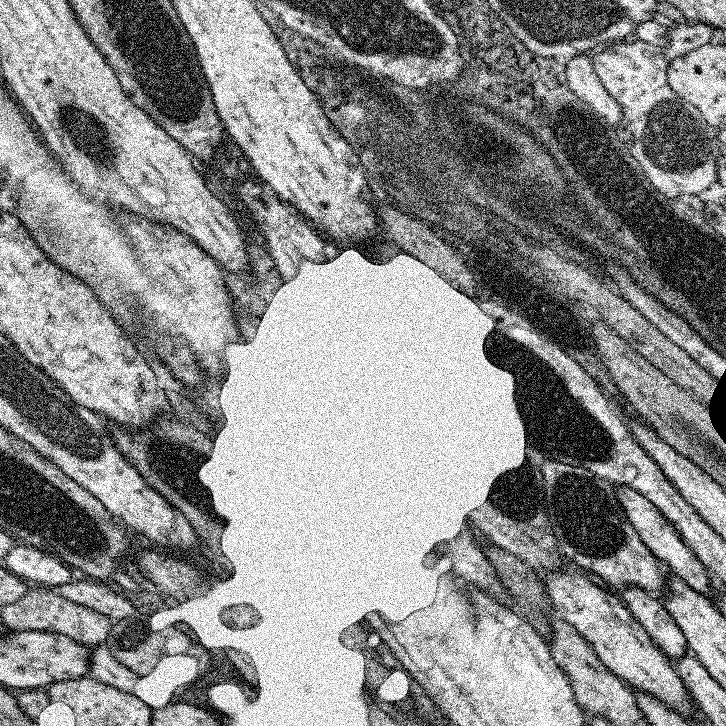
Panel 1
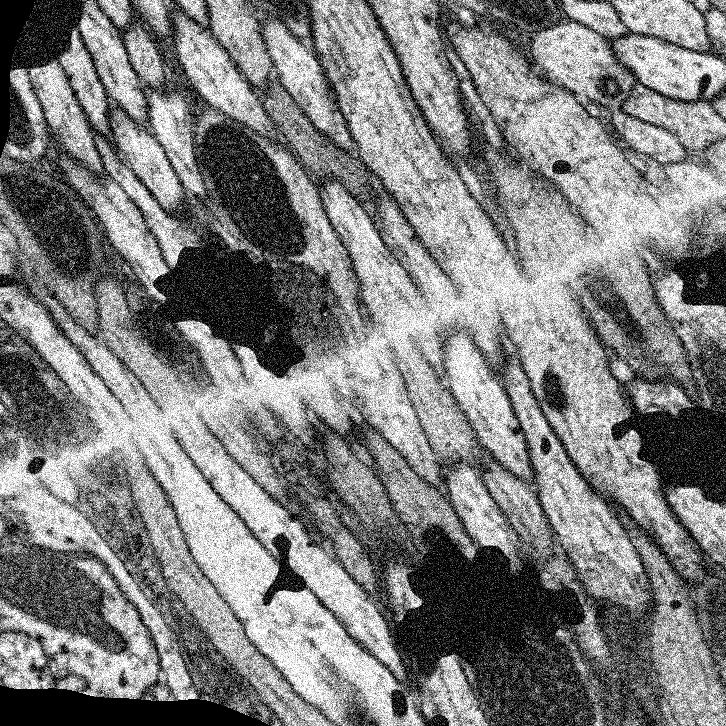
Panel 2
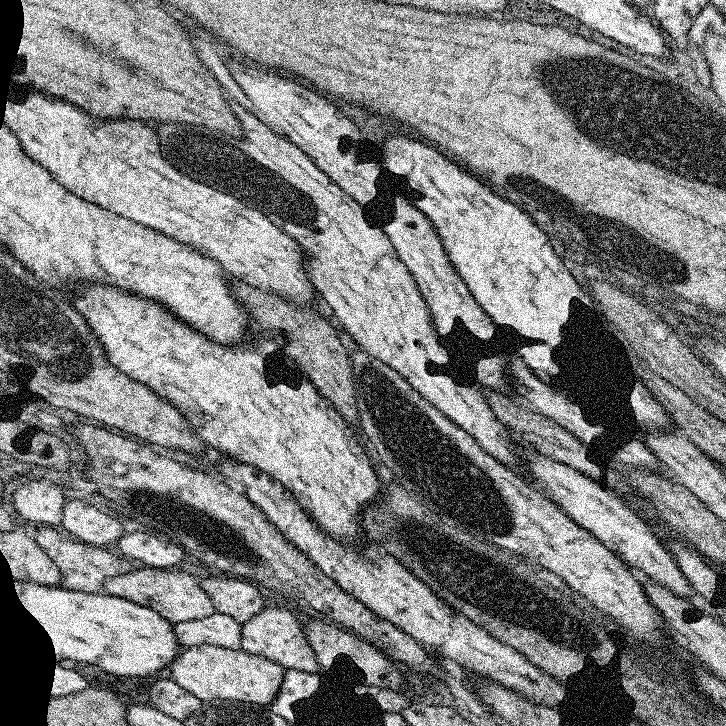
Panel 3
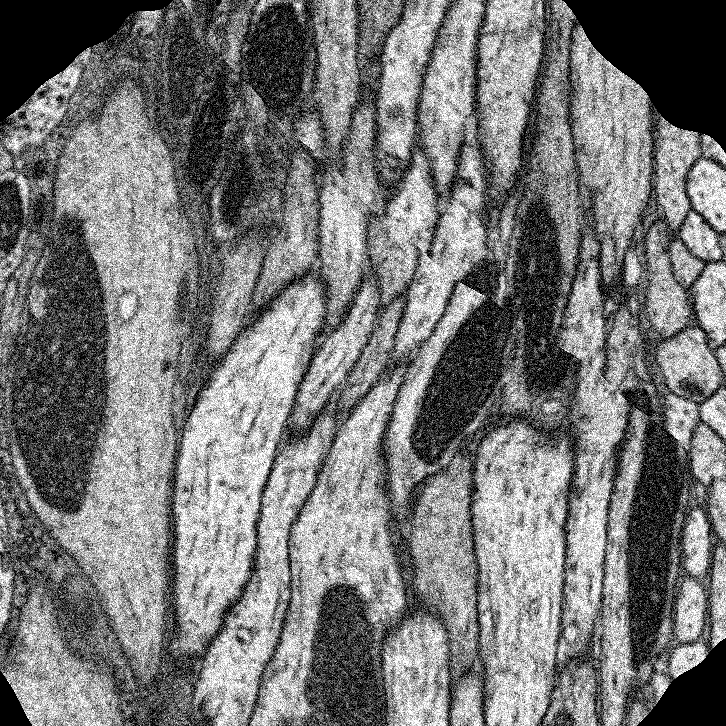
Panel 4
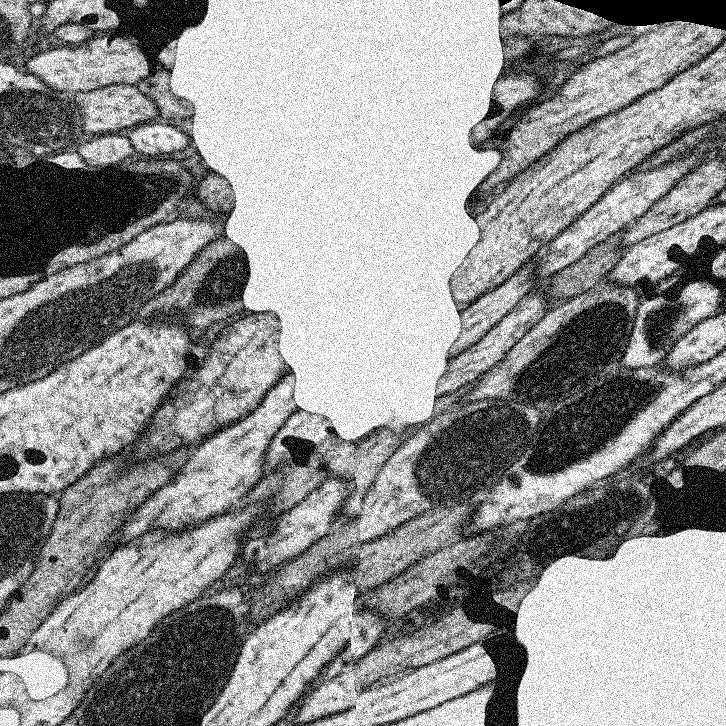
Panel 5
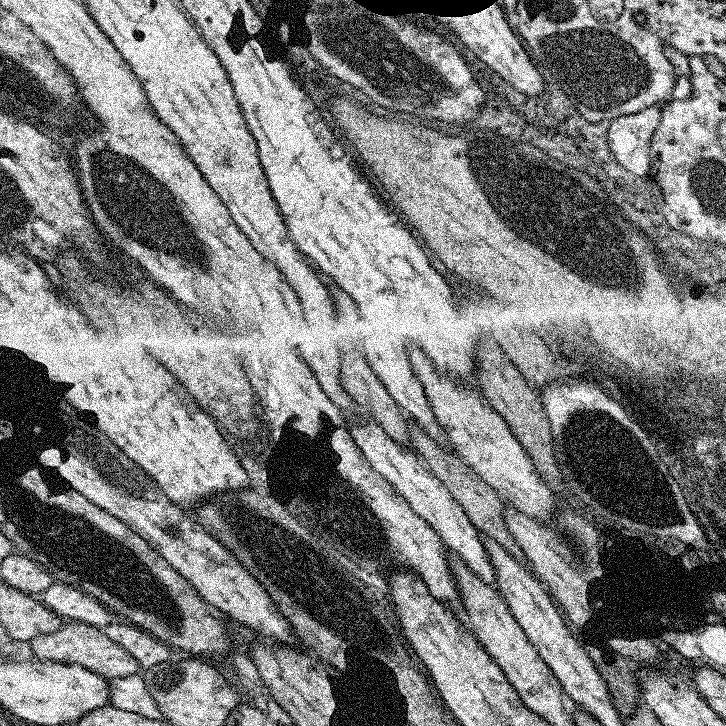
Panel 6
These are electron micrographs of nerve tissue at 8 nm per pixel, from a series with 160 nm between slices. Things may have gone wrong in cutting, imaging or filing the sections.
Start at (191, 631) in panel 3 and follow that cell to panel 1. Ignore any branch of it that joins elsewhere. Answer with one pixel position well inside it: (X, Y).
(103, 666)

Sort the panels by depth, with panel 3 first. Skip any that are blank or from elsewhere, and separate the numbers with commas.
3, 4, 6, 1, 5, 2

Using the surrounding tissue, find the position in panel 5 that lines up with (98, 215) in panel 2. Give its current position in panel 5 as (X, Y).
(697, 437)

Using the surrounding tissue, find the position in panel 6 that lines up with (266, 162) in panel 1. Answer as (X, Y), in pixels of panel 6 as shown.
(310, 220)

